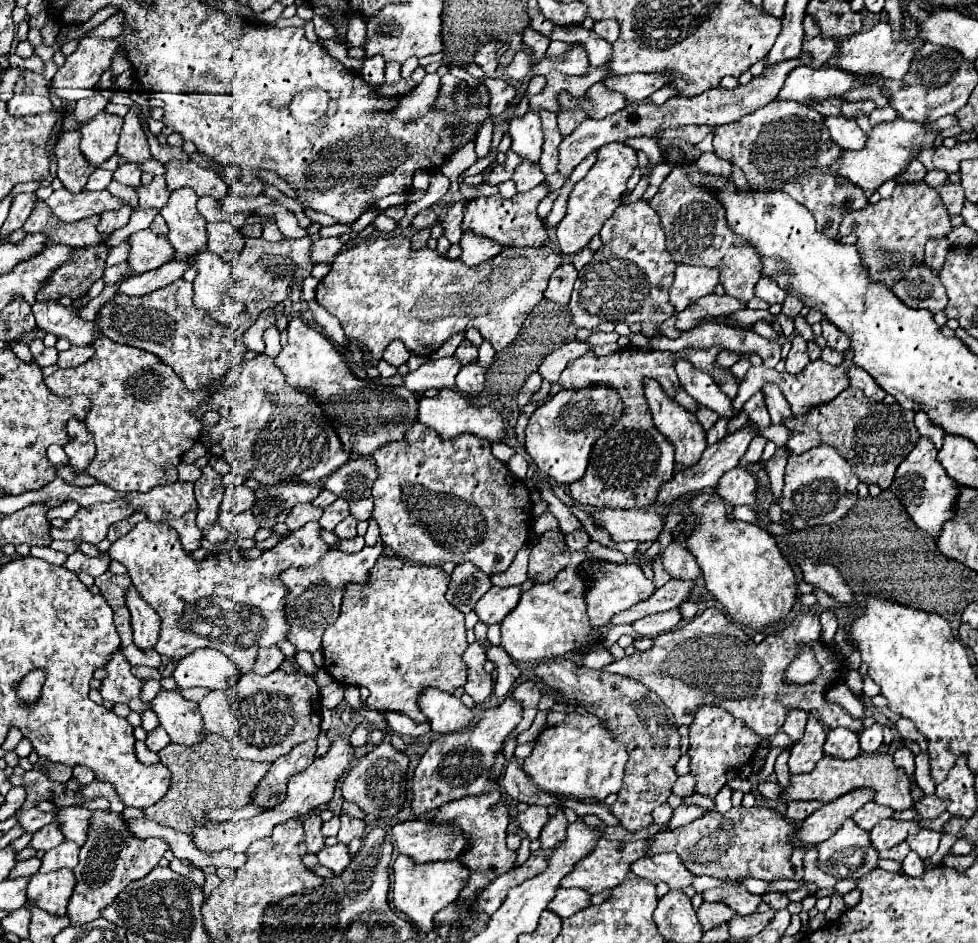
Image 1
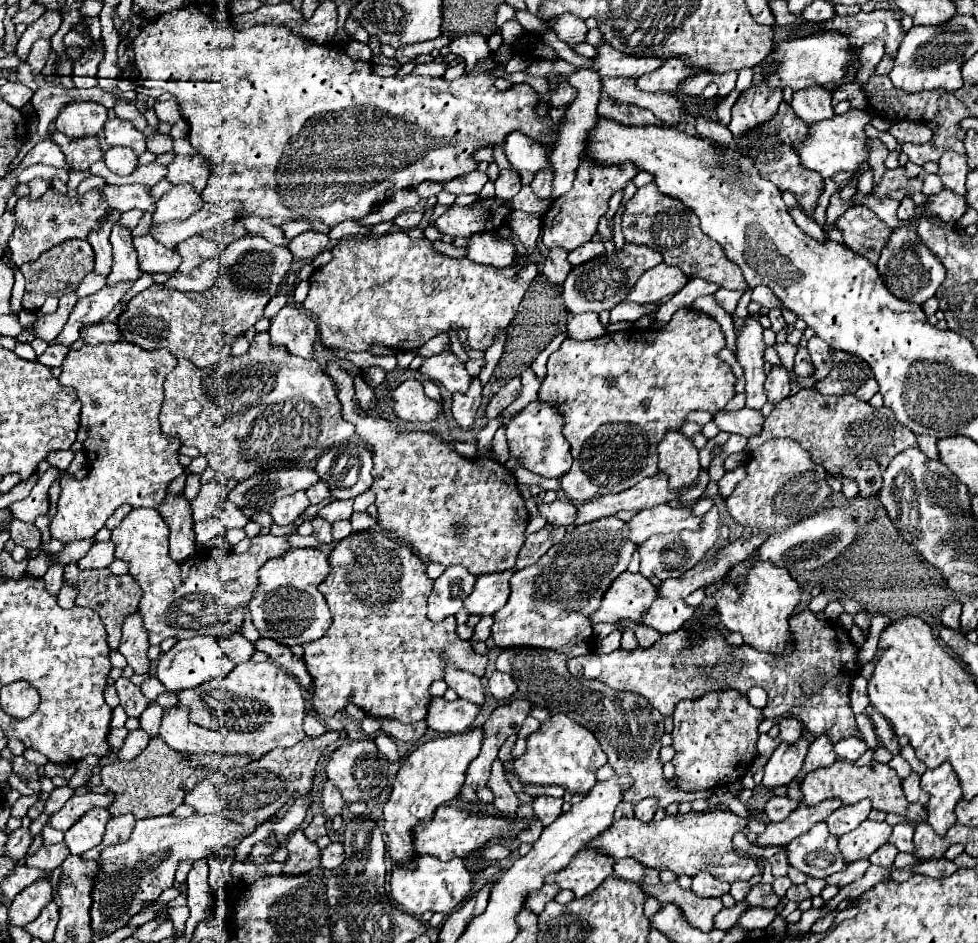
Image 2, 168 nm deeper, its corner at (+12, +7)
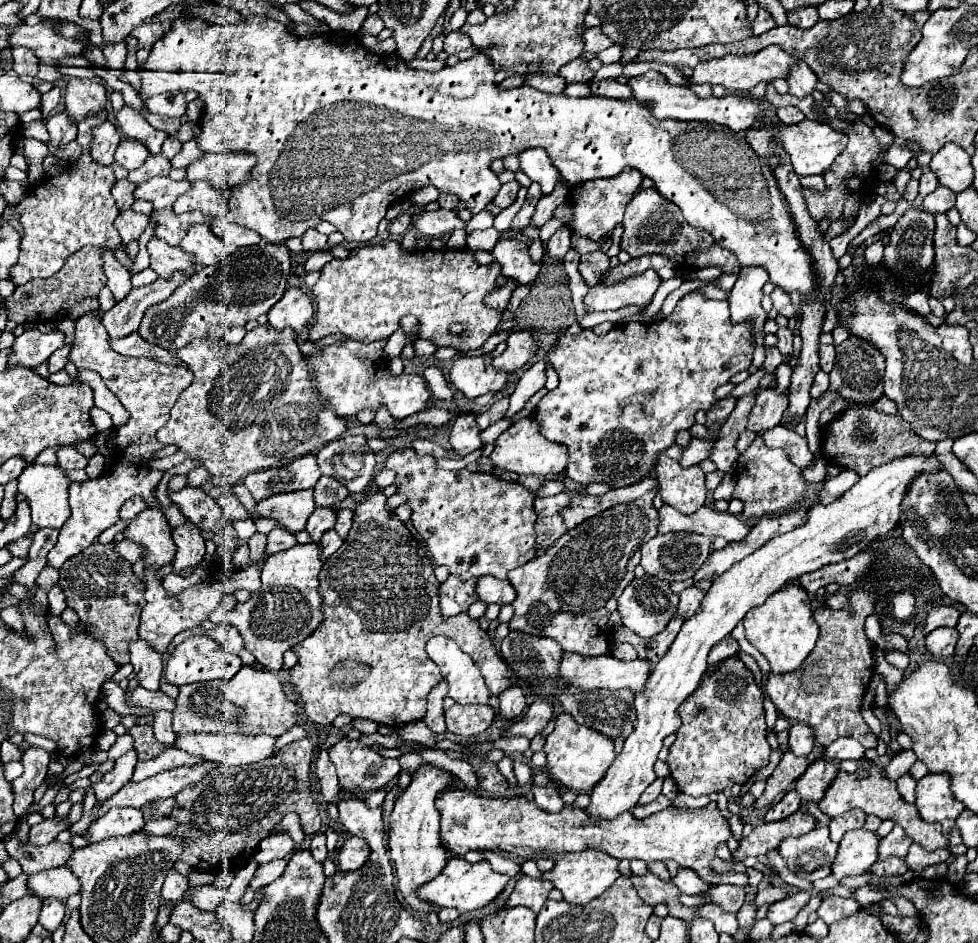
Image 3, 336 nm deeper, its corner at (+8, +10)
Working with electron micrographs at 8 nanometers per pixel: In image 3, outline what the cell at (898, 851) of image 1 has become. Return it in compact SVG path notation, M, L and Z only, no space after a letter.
M887 858L883 862L875 862L871 874L875 876L899 876L905 874L907 866L903 866L903 858Z

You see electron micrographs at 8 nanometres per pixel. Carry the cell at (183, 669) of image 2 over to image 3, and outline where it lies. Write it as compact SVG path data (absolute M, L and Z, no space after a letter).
M189 638L171 652L165 668L165 678L169 684L175 686L207 682L207 680L231 680L241 670L241 666L243 666L241 658L237 654L223 650L219 642L211 642L211 638Z

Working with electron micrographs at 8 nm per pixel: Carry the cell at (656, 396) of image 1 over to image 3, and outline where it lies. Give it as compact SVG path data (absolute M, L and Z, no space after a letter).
M661 454L655 476L661 486L659 494L663 504L673 506L681 514L695 514L705 504L705 474L699 466L683 470L677 460Z

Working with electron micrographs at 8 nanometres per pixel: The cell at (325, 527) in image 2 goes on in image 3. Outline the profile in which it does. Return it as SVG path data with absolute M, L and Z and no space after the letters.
M329 530L327 534L323 534L319 546L321 546L321 556L323 558L329 558L331 554L337 552L337 548L343 544L343 540L339 538L339 534L335 530Z

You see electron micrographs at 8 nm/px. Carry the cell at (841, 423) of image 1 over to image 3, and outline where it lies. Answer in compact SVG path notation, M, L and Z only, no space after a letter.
M851 406L847 408L835 422L831 422L821 432L823 440L823 456L827 464L835 464L839 468L851 468L859 476L867 474L871 468L877 468L881 464L887 464L895 458L901 458L905 454L931 454L935 452L935 444L919 438L911 424L905 422L901 416L889 416L885 412L879 412L873 406Z

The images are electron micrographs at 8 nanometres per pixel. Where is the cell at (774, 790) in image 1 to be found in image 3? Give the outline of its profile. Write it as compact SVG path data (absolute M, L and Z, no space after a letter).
M817 760L813 762L807 772L795 782L795 790L799 792L801 796L801 812L807 812L807 804L809 802L815 802L819 804L819 800L825 796L825 790L829 788L829 784L835 780L837 776L837 764L833 762L823 762L823 760Z

